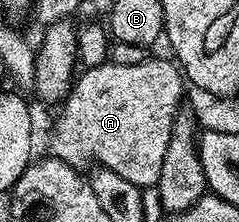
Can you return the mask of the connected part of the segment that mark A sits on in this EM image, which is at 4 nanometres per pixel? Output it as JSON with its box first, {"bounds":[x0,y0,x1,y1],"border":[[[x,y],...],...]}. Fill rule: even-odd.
{"bounds":[49,58,184,188],"border":[[[147,58],[136,66],[107,62],[85,69],[61,105],[62,113],[50,132],[49,155],[79,170],[93,164],[116,170],[137,188],[157,185],[173,120],[184,100],[182,84],[183,73],[170,58]]]}

